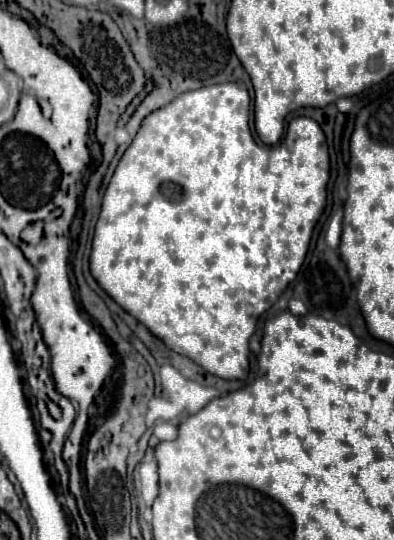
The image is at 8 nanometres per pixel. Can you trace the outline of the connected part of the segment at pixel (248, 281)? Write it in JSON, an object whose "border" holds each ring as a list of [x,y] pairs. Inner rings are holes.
{"border":[[[219,83],[215,87],[201,87],[199,91],[185,91],[177,95],[171,103],[159,107],[147,119],[143,119],[133,143],[123,153],[109,187],[103,195],[101,213],[95,225],[93,245],[89,267],[95,281],[101,289],[121,305],[129,315],[133,315],[139,323],[143,323],[155,337],[159,337],[169,349],[179,355],[189,357],[197,365],[201,365],[207,373],[217,375],[221,379],[245,379],[249,371],[249,337],[255,331],[257,319],[265,313],[277,297],[285,291],[285,287],[295,279],[313,235],[313,227],[319,221],[325,201],[327,201],[327,181],[329,181],[329,153],[321,127],[317,121],[309,117],[295,117],[289,123],[289,131],[285,141],[275,147],[261,147],[251,137],[247,125],[247,109],[249,109],[249,93],[245,87],[237,83]]]}

